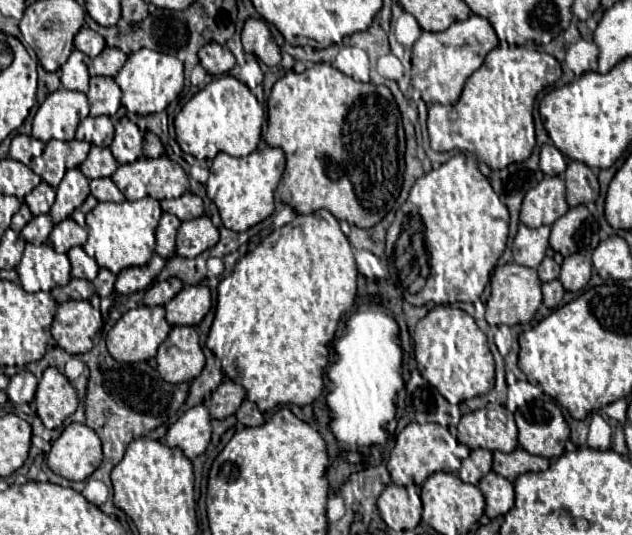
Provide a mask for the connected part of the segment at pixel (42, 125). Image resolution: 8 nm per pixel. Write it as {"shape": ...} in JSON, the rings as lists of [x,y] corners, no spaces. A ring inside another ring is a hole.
{"shape":[[[58,89],[46,97],[34,115],[32,137],[42,143],[50,139],[72,141],[80,121],[88,117],[88,99],[84,93]]]}

